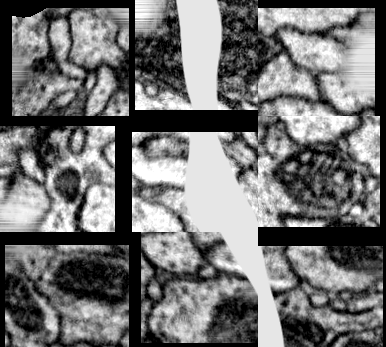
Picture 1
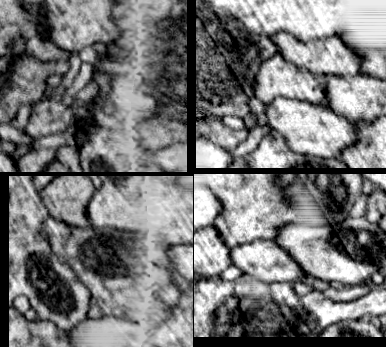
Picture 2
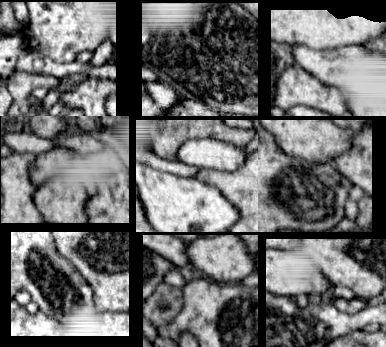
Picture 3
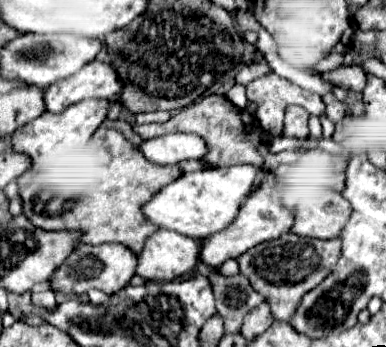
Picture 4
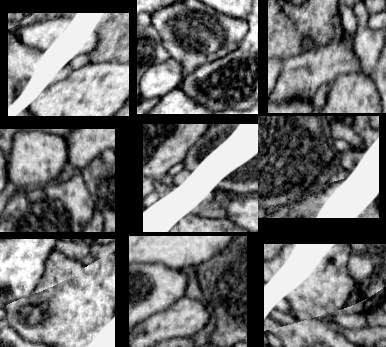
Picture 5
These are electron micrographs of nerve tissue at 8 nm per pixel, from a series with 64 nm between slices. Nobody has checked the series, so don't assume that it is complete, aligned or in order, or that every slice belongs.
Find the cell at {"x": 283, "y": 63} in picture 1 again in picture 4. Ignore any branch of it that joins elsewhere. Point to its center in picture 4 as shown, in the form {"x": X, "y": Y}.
{"x": 98, "y": 80}

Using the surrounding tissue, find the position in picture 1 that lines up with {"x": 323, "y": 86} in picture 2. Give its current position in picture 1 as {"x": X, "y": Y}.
{"x": 329, "y": 87}

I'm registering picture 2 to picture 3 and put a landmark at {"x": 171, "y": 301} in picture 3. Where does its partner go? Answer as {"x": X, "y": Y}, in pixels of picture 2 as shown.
{"x": 161, "y": 308}

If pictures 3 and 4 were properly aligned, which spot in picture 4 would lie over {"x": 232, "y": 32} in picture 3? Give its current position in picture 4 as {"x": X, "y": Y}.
{"x": 166, "y": 30}

